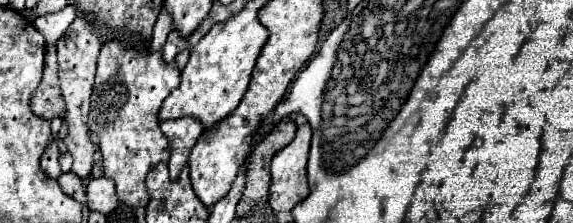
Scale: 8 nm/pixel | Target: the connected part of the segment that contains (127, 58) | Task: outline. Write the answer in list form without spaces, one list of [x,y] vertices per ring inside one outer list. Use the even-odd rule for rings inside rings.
[[[111,38],[111,40],[107,40],[107,42],[101,46],[101,52],[99,52],[99,58],[97,58],[97,78],[95,78],[95,88],[93,88],[93,94],[91,94],[91,112],[89,112],[89,120],[87,120],[89,130],[95,130],[95,132],[99,134],[99,150],[101,150],[101,154],[103,154],[105,178],[111,178],[111,180],[115,182],[115,188],[117,188],[117,196],[119,196],[119,200],[123,200],[123,202],[129,204],[129,206],[147,206],[147,202],[149,202],[149,192],[147,192],[147,186],[145,186],[145,176],[147,176],[147,172],[149,172],[155,164],[159,164],[159,162],[167,162],[167,160],[169,160],[169,140],[165,138],[165,134],[163,134],[161,128],[159,128],[159,118],[157,118],[157,114],[159,114],[159,108],[161,108],[163,100],[171,94],[171,90],[175,90],[175,88],[179,86],[179,74],[181,74],[175,62],[167,64],[167,62],[163,60],[161,52],[147,52],[145,48],[149,48],[149,46],[133,44],[133,42],[125,40],[125,38]]]

